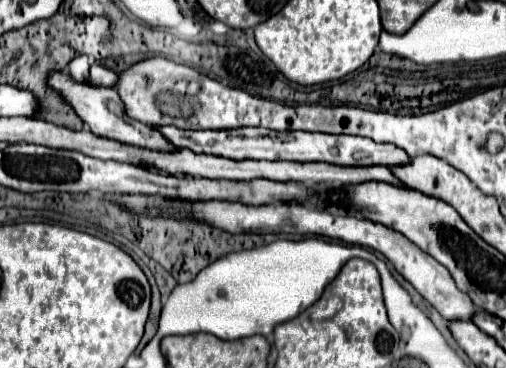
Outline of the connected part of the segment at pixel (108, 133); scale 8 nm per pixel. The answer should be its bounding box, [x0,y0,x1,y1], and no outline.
[48,72,176,150]

